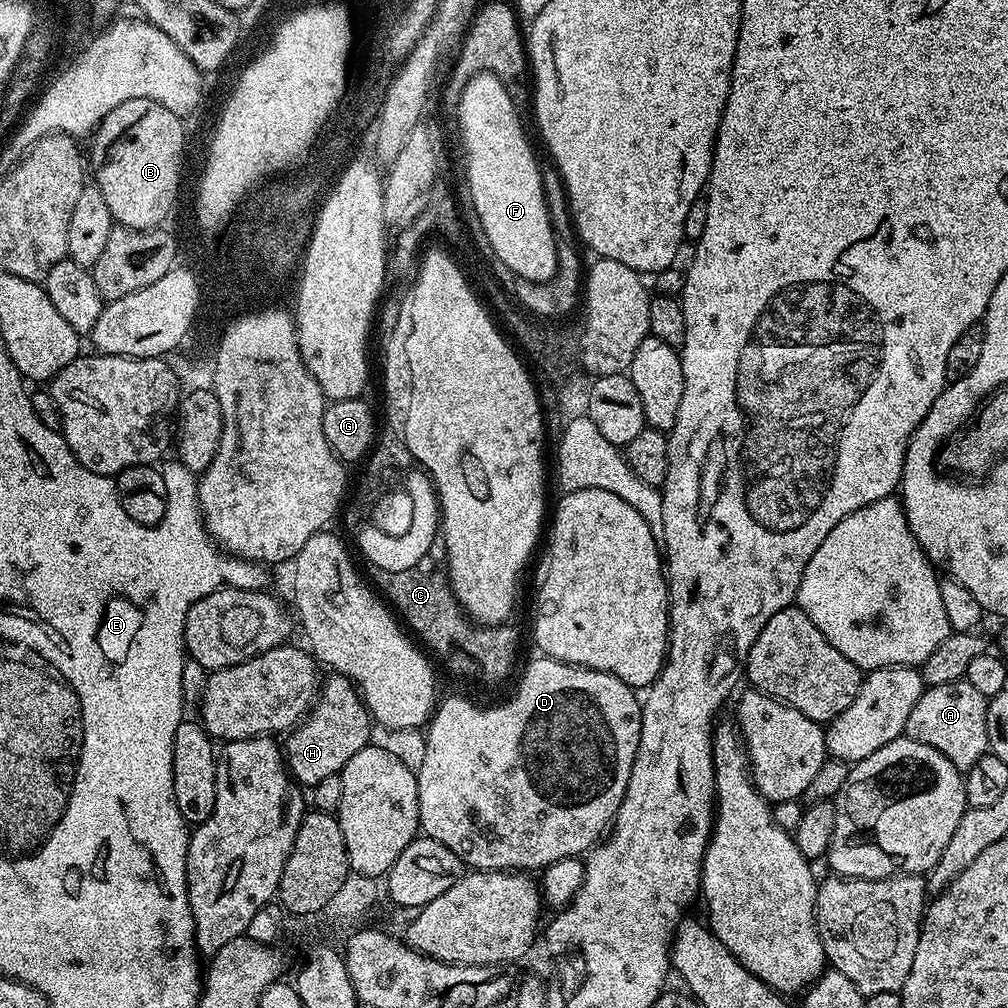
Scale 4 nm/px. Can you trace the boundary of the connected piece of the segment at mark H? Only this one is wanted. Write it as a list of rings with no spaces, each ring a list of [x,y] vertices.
[[[332,674],[321,683],[316,703],[312,706],[312,711],[305,715],[304,719],[291,729],[287,737],[288,748],[286,744],[286,763],[288,765],[288,774],[295,783],[301,786],[311,786],[322,782],[322,778],[339,776],[340,771],[358,754],[358,750],[369,747],[370,738],[374,727],[374,721],[368,714],[368,707],[360,697],[360,692],[352,681],[339,674]]]

